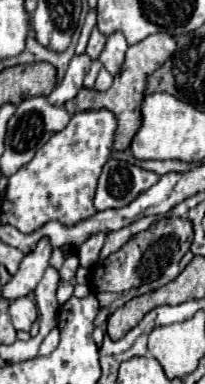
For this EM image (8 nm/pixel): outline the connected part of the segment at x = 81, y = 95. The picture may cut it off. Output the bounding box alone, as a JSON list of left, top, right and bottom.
[65,33,177,151]

